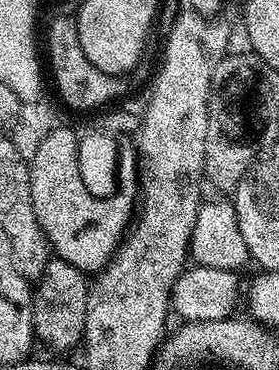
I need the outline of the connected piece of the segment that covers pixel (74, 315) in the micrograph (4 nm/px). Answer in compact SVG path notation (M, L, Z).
M51 259L47 263L32 289L34 336L41 344L43 341L50 349L70 349L82 341L87 288L87 274L72 267L72 263L61 259Z

